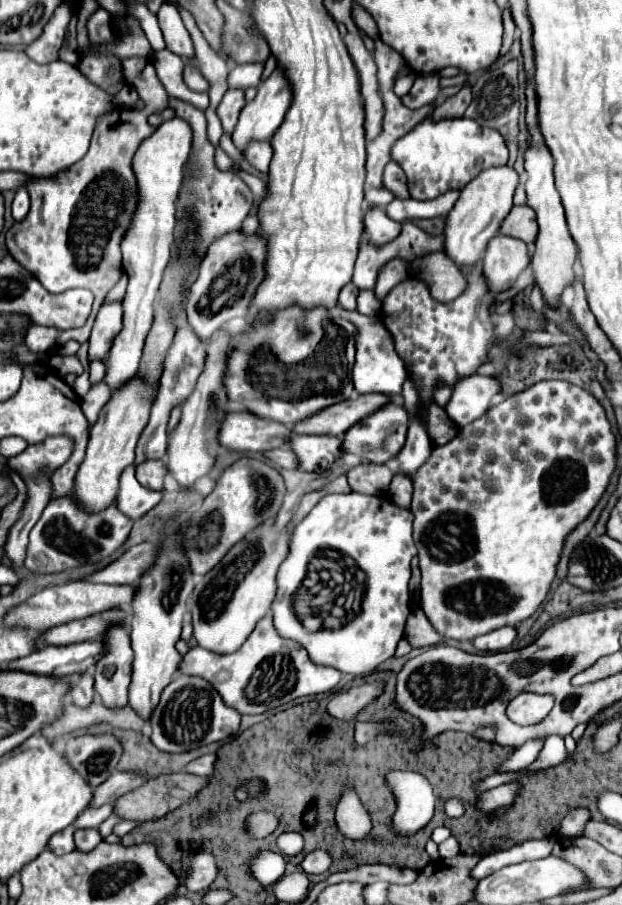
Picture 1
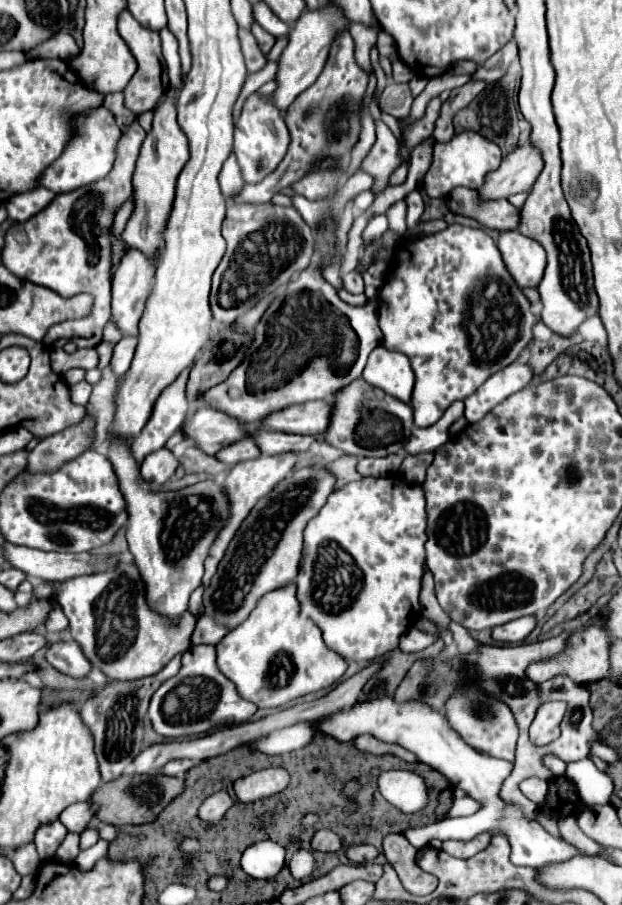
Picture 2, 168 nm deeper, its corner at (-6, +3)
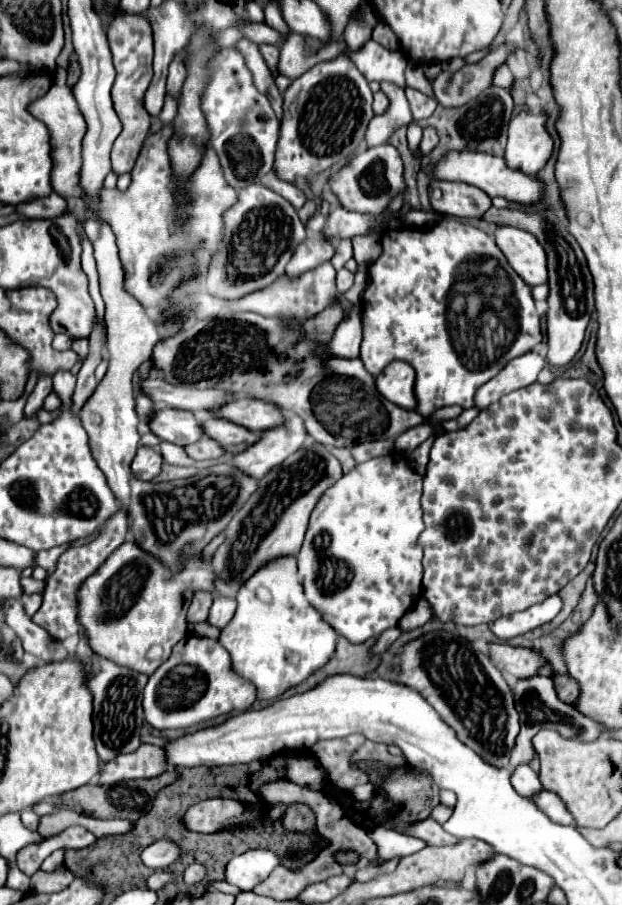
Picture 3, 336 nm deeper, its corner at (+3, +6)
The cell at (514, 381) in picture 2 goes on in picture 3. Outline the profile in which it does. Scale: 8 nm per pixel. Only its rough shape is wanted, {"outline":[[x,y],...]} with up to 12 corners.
{"outline":[[535,351],[509,361],[477,391],[483,407],[535,383],[545,359]]}

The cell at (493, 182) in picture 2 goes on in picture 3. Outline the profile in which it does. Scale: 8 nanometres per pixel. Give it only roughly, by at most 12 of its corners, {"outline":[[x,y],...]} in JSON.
{"outline":[[519,111],[505,161],[527,175],[551,157],[547,113]]}

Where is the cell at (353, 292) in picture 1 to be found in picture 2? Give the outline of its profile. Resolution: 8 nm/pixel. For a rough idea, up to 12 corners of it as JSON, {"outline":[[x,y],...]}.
{"outline":[[358,272],[344,276],[344,288],[350,294],[364,292],[364,280]]}

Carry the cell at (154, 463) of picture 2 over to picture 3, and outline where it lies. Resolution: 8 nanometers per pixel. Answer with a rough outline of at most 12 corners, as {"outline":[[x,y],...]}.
{"outline":[[139,447],[131,471],[141,481],[161,473],[163,457],[153,447]]}

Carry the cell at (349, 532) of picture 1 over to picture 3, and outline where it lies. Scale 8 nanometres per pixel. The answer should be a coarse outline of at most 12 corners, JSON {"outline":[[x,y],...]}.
{"outline":[[359,463],[325,491],[297,561],[351,643],[421,595],[423,477]]}

